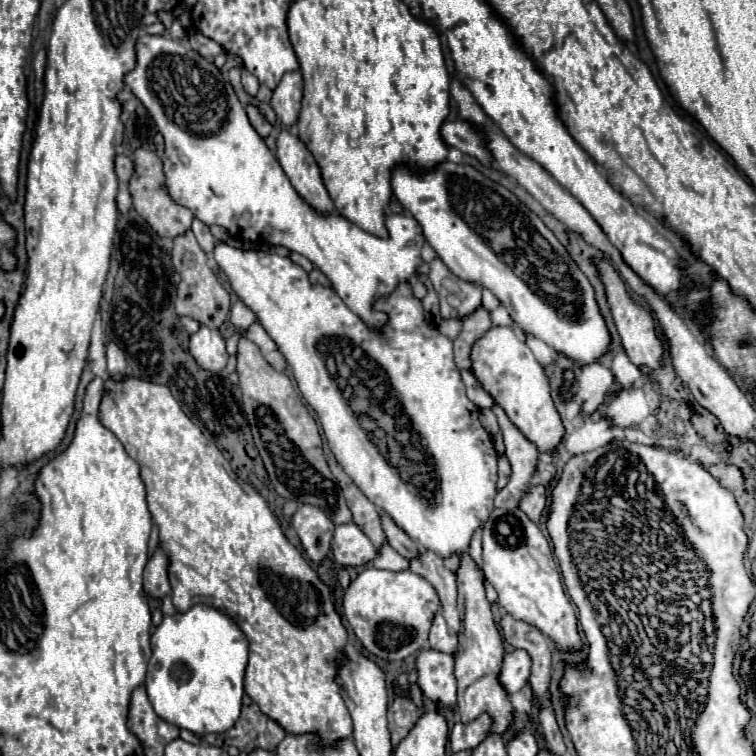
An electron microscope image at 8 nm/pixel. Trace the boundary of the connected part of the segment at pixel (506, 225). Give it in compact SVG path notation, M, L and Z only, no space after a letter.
M442 161L434 171L422 177L408 165L400 165L392 175L392 191L406 211L422 225L424 237L446 267L462 281L476 283L494 293L494 297L508 309L514 325L522 333L530 333L544 341L560 355L574 359L576 363L590 365L610 351L612 337L606 321L596 303L594 287L586 275L578 269L574 259L568 255L564 245L544 225L544 221L520 203L506 187L484 177L470 165L456 165Z

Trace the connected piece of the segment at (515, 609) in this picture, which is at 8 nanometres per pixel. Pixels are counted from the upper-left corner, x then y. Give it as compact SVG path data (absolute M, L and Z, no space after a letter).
M494 509L482 533L482 573L498 593L498 605L514 619L540 629L558 651L576 653L584 649L578 633L576 607L564 593L552 547L538 525L520 509Z

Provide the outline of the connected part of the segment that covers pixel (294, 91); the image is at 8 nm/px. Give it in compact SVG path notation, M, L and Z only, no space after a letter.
M292 71L284 75L278 87L274 89L270 105L276 111L282 125L296 123L298 113L300 113L300 103L302 103L302 91L304 91L304 81L302 81L300 71Z

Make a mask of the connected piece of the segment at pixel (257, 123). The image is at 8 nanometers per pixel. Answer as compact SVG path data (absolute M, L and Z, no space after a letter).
M252 105L246 107L246 113L248 113L250 125L256 129L256 133L258 133L262 139L266 139L266 137L270 135L270 131L272 131L272 125L270 125L270 123L260 115L260 111L258 111L256 107L252 107Z

